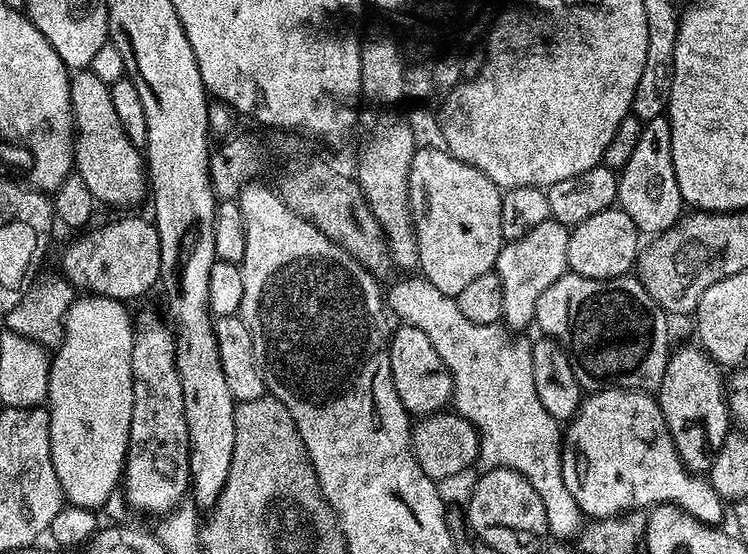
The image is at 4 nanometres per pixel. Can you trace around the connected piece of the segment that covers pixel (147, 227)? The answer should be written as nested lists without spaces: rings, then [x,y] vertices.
[[[128,216],[125,220],[95,228],[77,235],[80,237],[64,252],[62,272],[74,289],[84,294],[129,302],[146,295],[152,287],[157,287],[160,278],[160,243],[158,230],[151,219]]]

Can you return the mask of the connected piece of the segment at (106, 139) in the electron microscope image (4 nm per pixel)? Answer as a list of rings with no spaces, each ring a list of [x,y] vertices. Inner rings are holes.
[[[90,70],[77,71],[70,79],[70,106],[76,141],[74,172],[86,182],[92,197],[101,205],[136,204],[143,196],[145,199],[149,191],[146,160],[141,149],[126,138],[122,122],[118,122],[111,87]]]

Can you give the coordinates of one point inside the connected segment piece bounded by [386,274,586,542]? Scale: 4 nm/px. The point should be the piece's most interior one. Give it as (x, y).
(493, 387)

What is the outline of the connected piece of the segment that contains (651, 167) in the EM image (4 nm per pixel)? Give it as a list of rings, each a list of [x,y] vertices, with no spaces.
[[[667,115],[643,121],[644,129],[630,162],[619,169],[620,194],[618,207],[630,214],[630,222],[642,234],[665,232],[676,225],[686,205],[674,178],[674,154],[670,150],[670,122]]]

